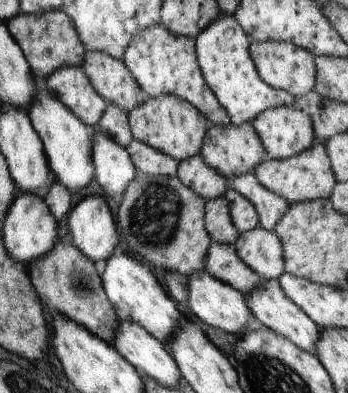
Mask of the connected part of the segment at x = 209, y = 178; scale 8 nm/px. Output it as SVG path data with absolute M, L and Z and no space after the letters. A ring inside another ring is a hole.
M200 153L178 163L177 177L184 186L193 188L206 201L222 196L228 189L227 178L204 162Z

